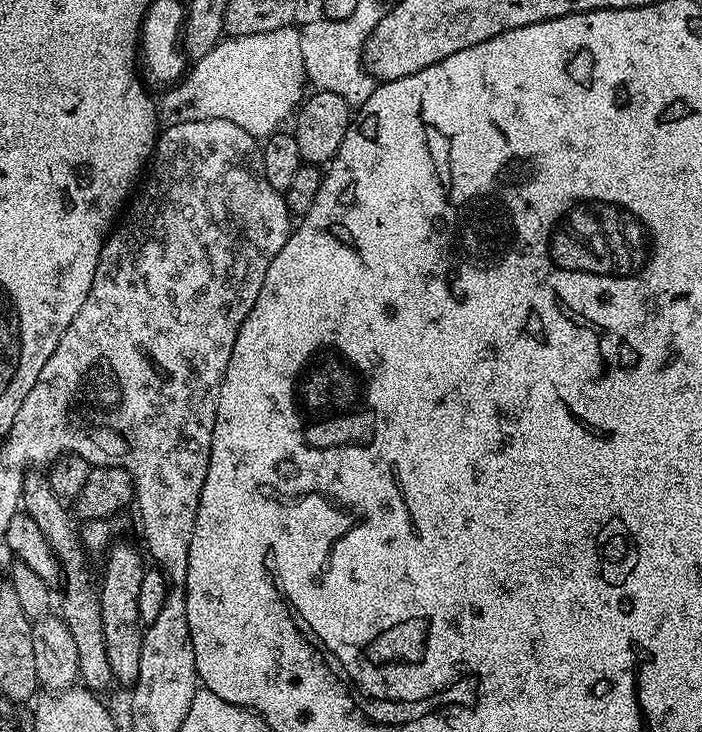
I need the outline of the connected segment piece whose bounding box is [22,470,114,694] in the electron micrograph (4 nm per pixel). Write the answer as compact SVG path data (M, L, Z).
M25 471L22 508L30 518L34 518L34 522L38 522L38 530L44 535L44 541L55 554L56 561L60 563L64 601L61 604L59 601L58 612L66 622L66 626L70 626L74 647L78 650L79 679L83 687L91 692L104 694L108 687L113 687L114 677L110 670L110 662L106 660L106 638L102 638L102 610L98 584L94 576L92 580L92 572L87 568L90 556L85 549L81 529L73 513L69 509L69 513L64 509L67 508L65 501L58 499L54 494L47 475L43 471Z

